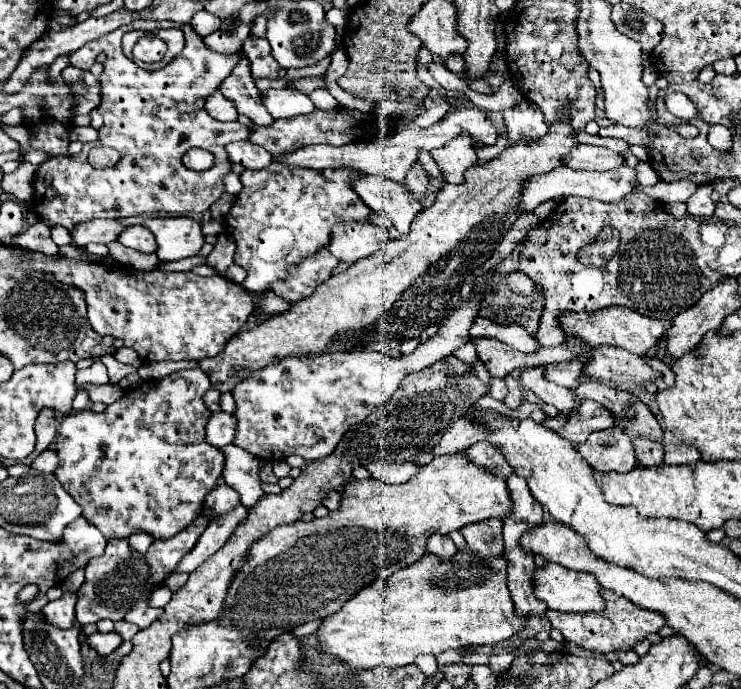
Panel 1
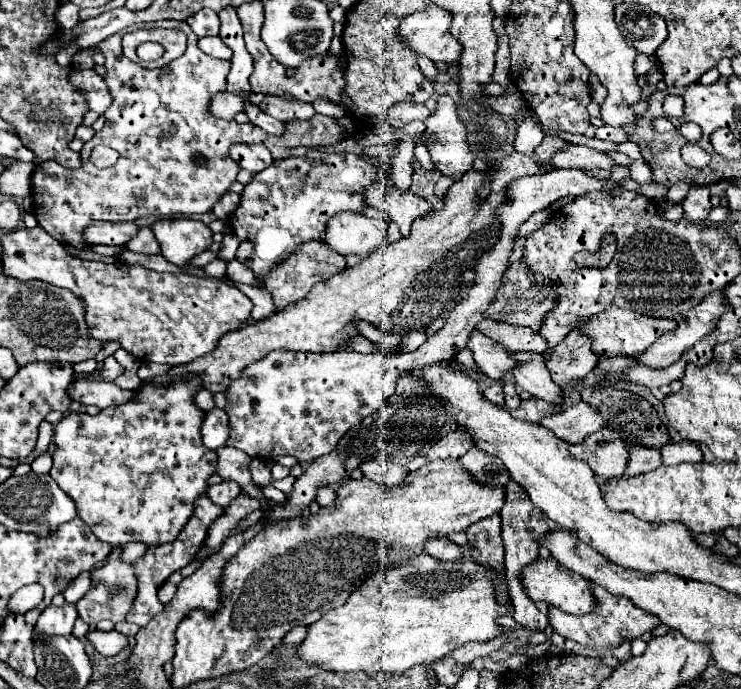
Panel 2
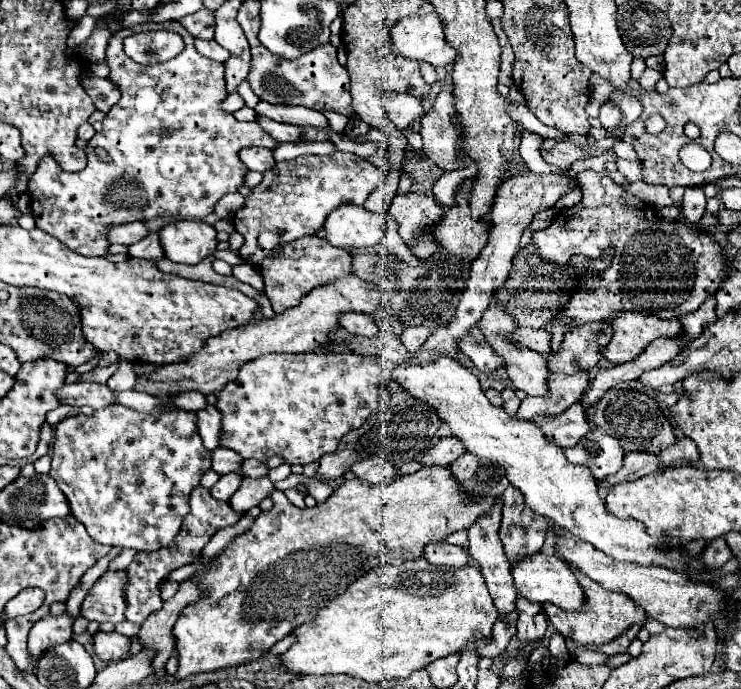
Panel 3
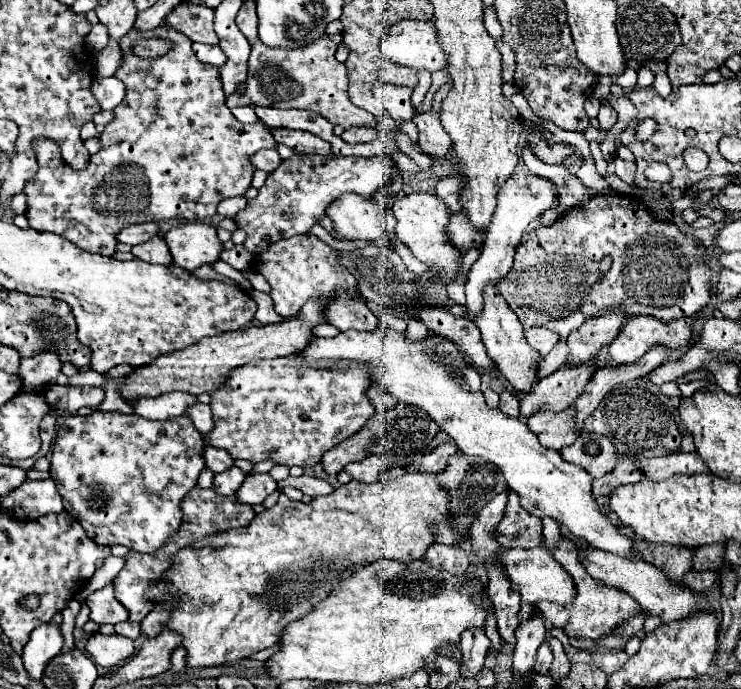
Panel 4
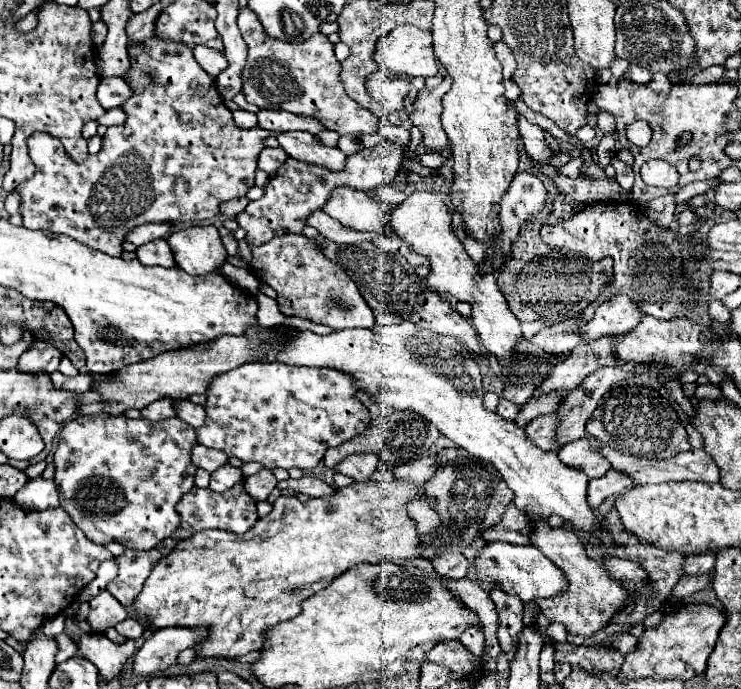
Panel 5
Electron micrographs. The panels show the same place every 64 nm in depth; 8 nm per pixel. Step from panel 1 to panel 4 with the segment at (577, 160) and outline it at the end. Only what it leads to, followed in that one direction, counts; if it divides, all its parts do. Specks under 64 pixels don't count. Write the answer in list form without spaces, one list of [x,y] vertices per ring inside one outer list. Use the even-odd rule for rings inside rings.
[[[528,134],[530,140],[530,148],[532,152],[546,164],[562,164],[568,156],[576,154],[574,148],[570,144],[564,142],[554,142],[554,144],[546,144],[546,140],[542,140],[536,134]]]

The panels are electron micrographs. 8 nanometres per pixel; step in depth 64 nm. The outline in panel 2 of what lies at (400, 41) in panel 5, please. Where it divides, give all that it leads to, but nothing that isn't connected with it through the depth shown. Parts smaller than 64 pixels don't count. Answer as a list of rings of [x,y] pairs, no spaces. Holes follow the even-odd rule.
[[[434,2],[428,4],[424,10],[414,12],[410,16],[406,16],[398,28],[400,36],[408,42],[408,46],[412,46],[412,50],[416,50],[416,54],[424,54],[428,56],[432,62],[458,62],[460,54],[462,54],[462,46],[460,42],[450,34],[450,24],[452,24],[452,14],[440,6],[436,6]]]

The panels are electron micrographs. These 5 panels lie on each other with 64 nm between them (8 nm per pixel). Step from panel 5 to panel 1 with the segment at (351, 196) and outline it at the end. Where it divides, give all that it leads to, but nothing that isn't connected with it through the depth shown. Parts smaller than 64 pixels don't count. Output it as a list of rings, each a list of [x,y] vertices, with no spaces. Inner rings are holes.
[[[352,222],[352,224],[340,224],[334,230],[328,250],[340,262],[354,264],[378,252],[386,242],[388,236],[382,226],[376,226],[372,222],[364,222],[364,224]]]

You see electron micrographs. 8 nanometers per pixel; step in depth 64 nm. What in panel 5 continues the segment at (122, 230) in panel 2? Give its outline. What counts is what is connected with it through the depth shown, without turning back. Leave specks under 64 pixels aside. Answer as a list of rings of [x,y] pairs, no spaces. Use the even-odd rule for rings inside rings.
[[[144,224],[136,226],[126,234],[126,242],[132,242],[136,246],[142,246],[146,242],[152,242],[156,238],[166,238],[168,236],[168,224]]]

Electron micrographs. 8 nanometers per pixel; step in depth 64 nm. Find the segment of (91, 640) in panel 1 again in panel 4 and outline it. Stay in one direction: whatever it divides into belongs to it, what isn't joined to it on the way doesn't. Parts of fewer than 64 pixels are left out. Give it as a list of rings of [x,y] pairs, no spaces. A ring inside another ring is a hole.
[[[96,632],[86,642],[86,650],[94,658],[96,664],[100,664],[104,668],[112,668],[112,666],[122,664],[126,658],[130,658],[134,654],[134,640],[124,638],[120,634],[104,636],[104,634]]]

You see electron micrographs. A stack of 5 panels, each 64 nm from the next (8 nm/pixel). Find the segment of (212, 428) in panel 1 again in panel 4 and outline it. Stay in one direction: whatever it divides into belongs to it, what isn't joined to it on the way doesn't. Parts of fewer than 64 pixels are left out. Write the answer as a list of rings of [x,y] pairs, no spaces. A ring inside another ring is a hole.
[[[194,404],[194,406],[186,412],[186,416],[192,418],[196,430],[198,430],[204,438],[212,432],[214,420],[212,420],[212,410],[210,410],[208,404]]]

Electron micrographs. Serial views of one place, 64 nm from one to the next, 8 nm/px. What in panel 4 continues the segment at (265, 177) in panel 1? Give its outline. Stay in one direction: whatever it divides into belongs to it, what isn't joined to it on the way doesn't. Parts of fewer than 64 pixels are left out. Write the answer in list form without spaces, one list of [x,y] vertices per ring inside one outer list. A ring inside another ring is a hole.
[[[296,154],[268,174],[258,196],[248,200],[248,206],[234,216],[240,230],[246,232],[244,248],[250,254],[260,254],[280,238],[308,234],[308,230],[326,214],[326,208],[342,194],[360,194],[370,198],[378,188],[390,182],[392,160],[360,158],[360,156],[304,156]]]

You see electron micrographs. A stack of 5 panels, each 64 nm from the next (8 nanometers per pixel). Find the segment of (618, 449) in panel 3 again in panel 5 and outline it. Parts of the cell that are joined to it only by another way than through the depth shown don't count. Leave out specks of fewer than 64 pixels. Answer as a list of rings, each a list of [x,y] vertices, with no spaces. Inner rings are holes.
[[[590,436],[562,446],[558,450],[558,458],[568,466],[582,468],[588,478],[600,478],[610,470],[610,462],[602,454],[602,442]]]

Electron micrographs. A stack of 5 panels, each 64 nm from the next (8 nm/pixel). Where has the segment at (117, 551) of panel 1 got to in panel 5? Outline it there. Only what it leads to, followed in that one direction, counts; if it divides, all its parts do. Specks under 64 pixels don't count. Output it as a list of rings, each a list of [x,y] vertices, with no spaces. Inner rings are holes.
[[[100,592],[98,596],[90,598],[90,608],[88,624],[94,632],[104,632],[108,626],[116,626],[128,618],[126,608],[110,592]]]

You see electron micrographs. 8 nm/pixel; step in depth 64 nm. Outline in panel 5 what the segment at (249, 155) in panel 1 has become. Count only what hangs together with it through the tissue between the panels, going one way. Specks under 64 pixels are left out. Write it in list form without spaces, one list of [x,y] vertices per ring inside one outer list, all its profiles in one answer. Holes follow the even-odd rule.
[[[264,148],[258,156],[258,168],[268,172],[268,174],[276,174],[276,170],[282,166],[282,162],[286,160],[288,156],[284,154],[284,150],[280,148]]]

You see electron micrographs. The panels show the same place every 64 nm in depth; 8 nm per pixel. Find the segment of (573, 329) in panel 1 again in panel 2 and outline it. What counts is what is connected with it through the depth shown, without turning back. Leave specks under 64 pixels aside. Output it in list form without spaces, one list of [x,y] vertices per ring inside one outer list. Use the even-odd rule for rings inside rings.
[[[616,306],[600,312],[592,318],[580,318],[576,324],[576,330],[580,330],[580,334],[584,334],[592,340],[592,350],[598,354],[608,354],[608,356],[620,356],[620,354],[638,356],[652,346],[652,340],[660,338],[660,334],[674,330],[674,328],[676,328],[674,320],[642,316],[632,310],[624,310],[624,308],[616,308]]]

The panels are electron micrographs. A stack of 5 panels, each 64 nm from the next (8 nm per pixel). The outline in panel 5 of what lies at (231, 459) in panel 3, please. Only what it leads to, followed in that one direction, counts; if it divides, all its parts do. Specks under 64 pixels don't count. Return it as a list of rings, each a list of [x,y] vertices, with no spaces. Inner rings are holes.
[[[198,444],[192,450],[192,462],[196,462],[198,468],[204,468],[208,472],[216,472],[220,466],[228,464],[228,456],[222,454],[220,450],[212,450],[212,448],[206,448],[206,446]]]

